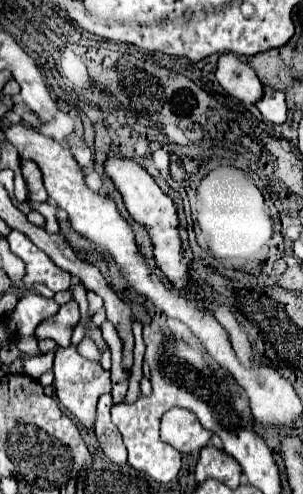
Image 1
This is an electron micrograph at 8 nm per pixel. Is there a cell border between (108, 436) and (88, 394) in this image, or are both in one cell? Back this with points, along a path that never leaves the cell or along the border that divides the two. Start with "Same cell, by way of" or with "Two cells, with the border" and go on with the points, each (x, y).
Two cells, with the border (92, 428), (96, 420), (96, 407), (99, 398), (103, 394), (111, 393)

